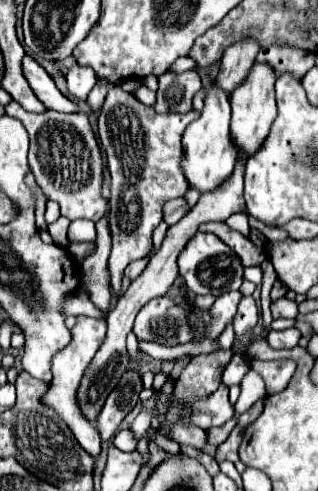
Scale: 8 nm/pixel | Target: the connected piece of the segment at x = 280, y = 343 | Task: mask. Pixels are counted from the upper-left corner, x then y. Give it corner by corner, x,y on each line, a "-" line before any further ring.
291,327
291,329
285,329
285,331
269,331
267,335
267,343
273,347
273,349
293,349
301,339
301,331

